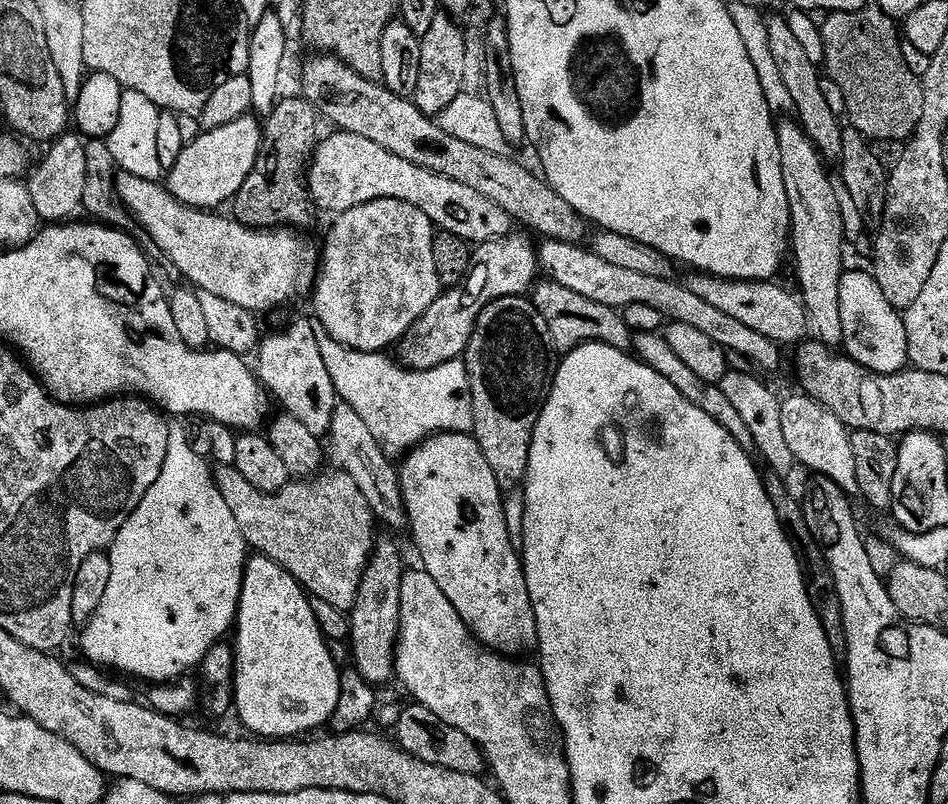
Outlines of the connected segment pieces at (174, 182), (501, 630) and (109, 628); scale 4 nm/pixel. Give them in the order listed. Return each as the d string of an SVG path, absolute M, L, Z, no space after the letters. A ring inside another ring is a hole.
M245 114L229 125L200 134L193 144L185 143L181 156L166 176L169 197L188 210L220 210L227 200L235 201L242 182L250 178L256 165L261 135L261 121L255 115Z
M441 434L425 440L403 457L404 465L399 465L398 473L406 528L412 531L416 552L424 563L423 571L438 586L438 590L446 594L450 606L454 606L469 633L485 649L504 658L516 658L524 648L524 616L526 620L522 560L517 549L515 552L510 544L504 510L501 501L496 501L498 489L490 479L481 457L473 451L473 441L466 437L464 434Z
M169 435L166 462L162 466L162 474L158 474L158 482L154 482L154 486L150 486L146 498L142 498L142 502L134 510L134 514L122 526L122 530L118 530L111 549L107 553L110 562L110 582L106 582L106 594L102 594L102 606L98 606L98 610L92 615L91 620L83 625L84 637L80 640L85 654L88 655L85 657L91 663L103 666L116 674L125 672L126 675L137 676L140 680L152 680L148 682L172 682L183 677L182 674L187 668L192 668L195 664L197 667L203 661L204 655L215 644L221 643L225 639L224 635L227 632L229 635L236 618L236 607L240 601L240 587L244 581L246 545L222 494L216 489L213 473L210 470L208 473L208 468L204 464L207 464L205 457L197 456L196 449L189 437L187 440L184 436Z

